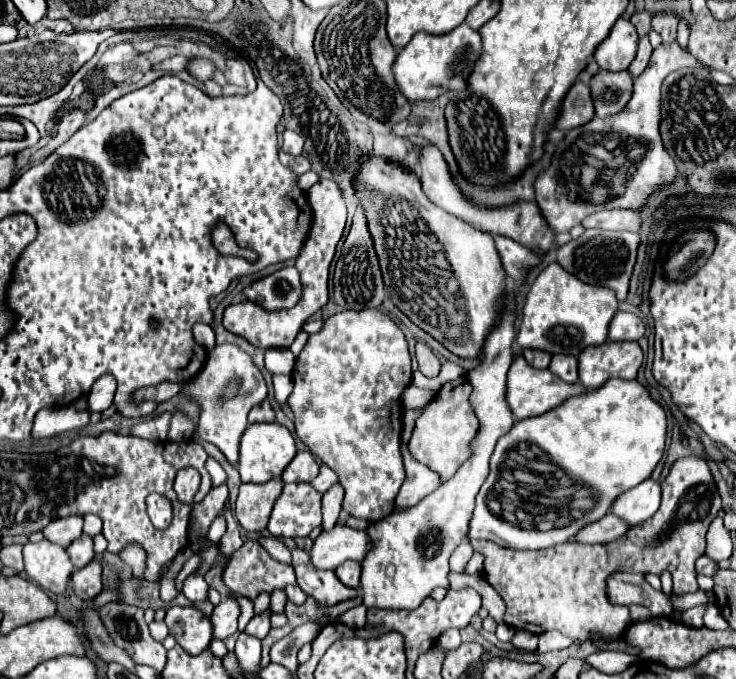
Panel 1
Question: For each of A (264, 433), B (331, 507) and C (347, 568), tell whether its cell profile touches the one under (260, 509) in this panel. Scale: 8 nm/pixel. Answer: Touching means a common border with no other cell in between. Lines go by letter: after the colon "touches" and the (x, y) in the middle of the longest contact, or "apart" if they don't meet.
A: touches (261, 482)
B: apart
C: apart

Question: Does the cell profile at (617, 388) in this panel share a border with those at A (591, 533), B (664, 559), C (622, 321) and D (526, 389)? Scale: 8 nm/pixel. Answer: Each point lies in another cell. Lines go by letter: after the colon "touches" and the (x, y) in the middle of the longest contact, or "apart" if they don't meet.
A: touches (590, 523)
B: touches (520, 549)
C: apart
D: touches (554, 407)

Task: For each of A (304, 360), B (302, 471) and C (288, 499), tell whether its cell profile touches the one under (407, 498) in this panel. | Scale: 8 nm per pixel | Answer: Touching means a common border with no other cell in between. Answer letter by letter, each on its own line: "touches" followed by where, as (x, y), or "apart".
A: touches (404, 477)
B: apart
C: apart

